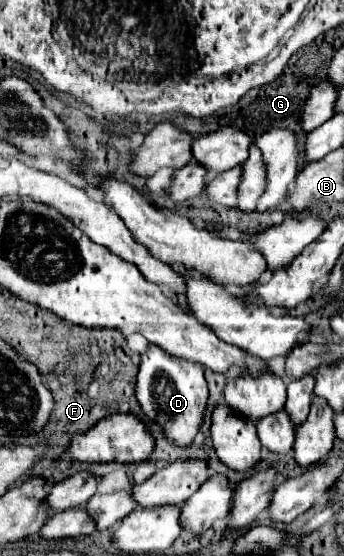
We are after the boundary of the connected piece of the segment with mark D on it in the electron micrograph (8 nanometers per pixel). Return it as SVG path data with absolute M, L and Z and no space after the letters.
M148 344L140 360L136 398L146 416L164 426L164 432L172 442L176 442L178 446L188 446L198 434L208 400L204 370L196 362L174 358L172 354L166 354L166 350L158 350L158 346Z

